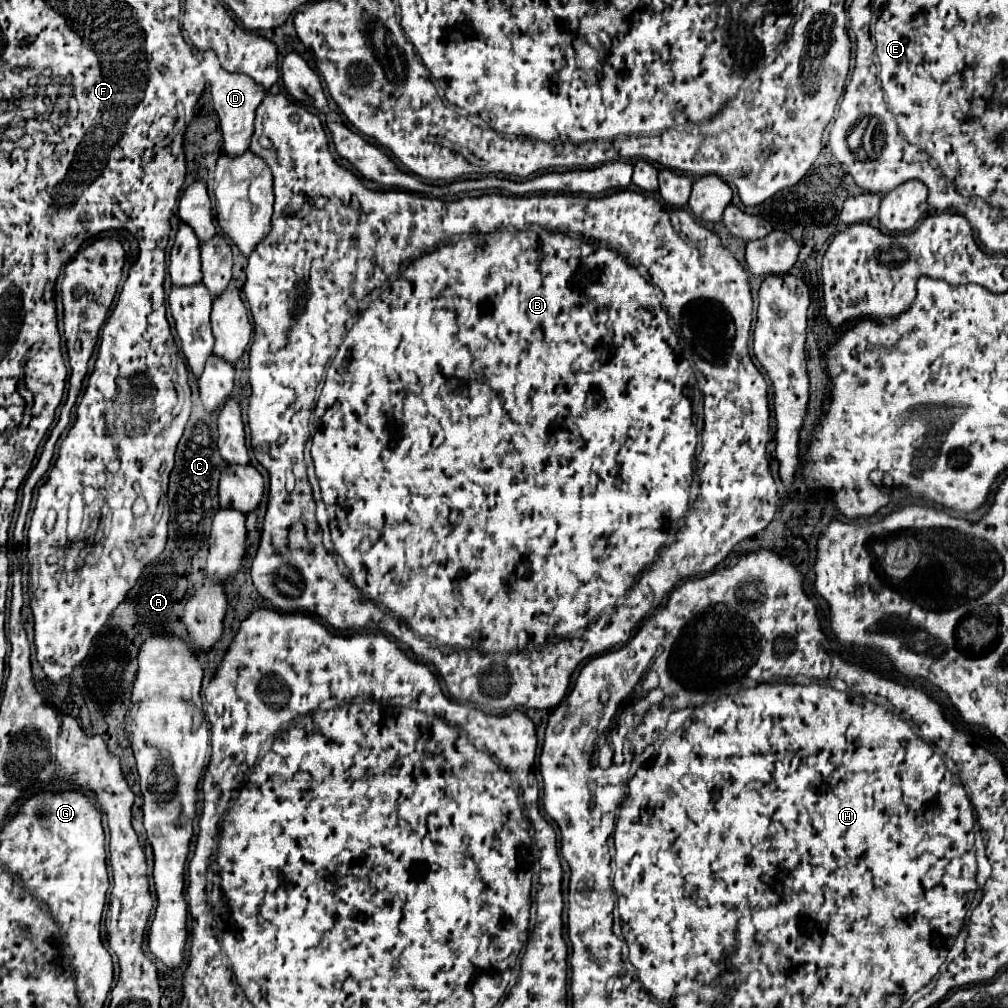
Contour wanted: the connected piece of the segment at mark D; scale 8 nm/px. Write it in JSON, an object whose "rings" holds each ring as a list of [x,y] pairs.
{"rings":[[[204,51],[202,61],[206,61],[206,63],[202,63],[202,69],[204,69],[206,79],[210,83],[214,109],[220,117],[224,149],[232,157],[242,155],[250,147],[250,139],[252,139],[252,131],[254,131],[254,111],[262,103],[262,99],[266,97],[266,89],[242,73],[228,73],[226,69],[222,69],[214,51]]]}

